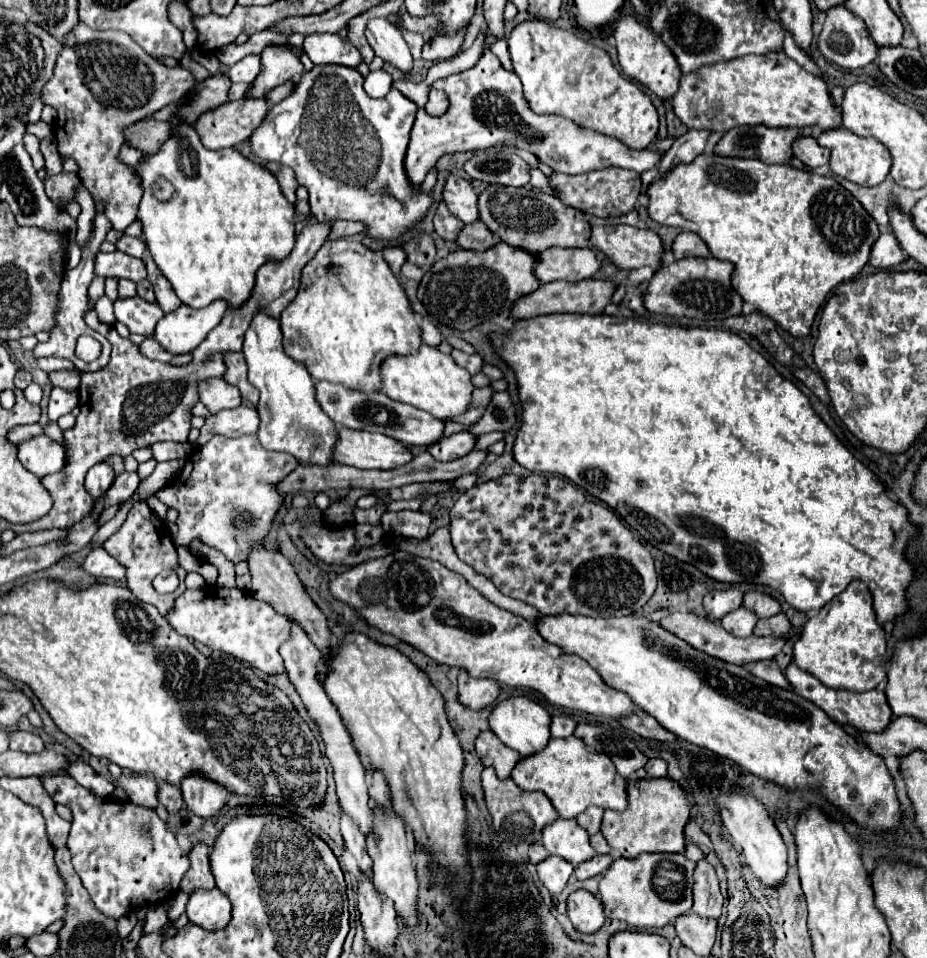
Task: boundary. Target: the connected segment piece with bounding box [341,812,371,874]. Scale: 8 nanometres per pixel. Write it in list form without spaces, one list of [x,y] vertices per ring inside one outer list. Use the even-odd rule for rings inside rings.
[[[341,812],[341,834],[343,834],[343,840],[345,840],[345,848],[355,856],[359,870],[371,874],[371,858],[367,856],[365,836],[359,830],[359,826],[351,820],[351,816],[347,816],[345,812]]]

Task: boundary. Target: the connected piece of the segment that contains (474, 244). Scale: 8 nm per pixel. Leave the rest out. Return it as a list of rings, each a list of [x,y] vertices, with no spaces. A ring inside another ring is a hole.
[[[475,220],[471,224],[465,224],[463,230],[459,232],[455,244],[463,250],[487,250],[497,242],[491,230],[481,220]]]

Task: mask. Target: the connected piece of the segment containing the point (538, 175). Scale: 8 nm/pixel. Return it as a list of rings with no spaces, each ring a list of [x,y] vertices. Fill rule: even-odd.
[[[531,168],[531,186],[539,186],[545,194],[553,194],[553,188],[549,186],[547,176],[537,168]]]

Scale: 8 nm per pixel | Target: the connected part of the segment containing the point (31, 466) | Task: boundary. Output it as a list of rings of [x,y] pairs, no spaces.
[[[41,434],[21,442],[17,458],[31,474],[41,478],[51,472],[59,472],[59,468],[63,468],[65,448],[63,444],[57,444],[55,440]]]

